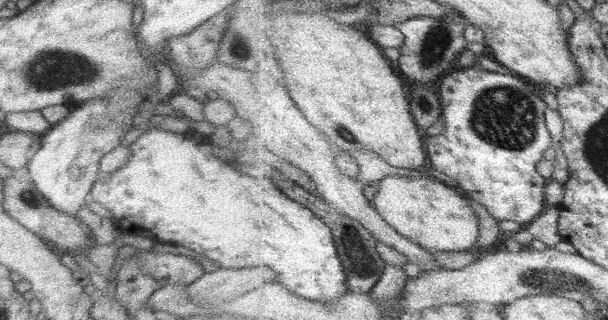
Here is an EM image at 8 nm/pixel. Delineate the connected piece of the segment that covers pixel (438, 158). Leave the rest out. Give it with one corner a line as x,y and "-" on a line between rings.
478,64
472,67
455,69
453,74
445,75
441,86
438,88
439,94
442,97
444,104
444,120
446,121
446,130
440,136
433,136
429,139
427,144
427,151
429,151
430,168
425,175
429,175
430,171
436,170
444,173
459,182
460,186
465,186
467,194
473,196
476,202
483,204
497,220
514,220
518,223
533,222
541,213
548,209
546,188
548,187
549,178
540,174
539,167
541,162
545,161
545,152
555,147
553,136
547,128
547,102
539,98
531,89
529,84
522,82
517,78
517,74
511,72
510,74
502,74
499,72
491,72
483,69

